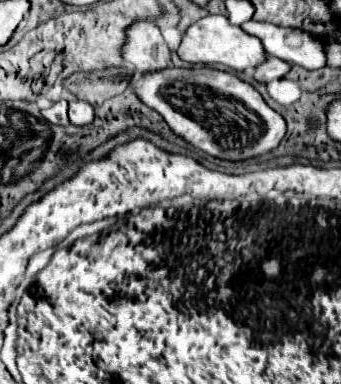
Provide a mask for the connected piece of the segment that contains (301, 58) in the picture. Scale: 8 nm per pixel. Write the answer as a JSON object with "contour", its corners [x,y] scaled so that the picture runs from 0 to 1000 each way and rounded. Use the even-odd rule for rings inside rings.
{"contour":[[[748,52],[713,57],[707,73],[724,89],[754,94],[789,146],[871,167],[894,182],[935,182],[953,172],[953,120],[894,78],[824,73],[789,57]]]}

